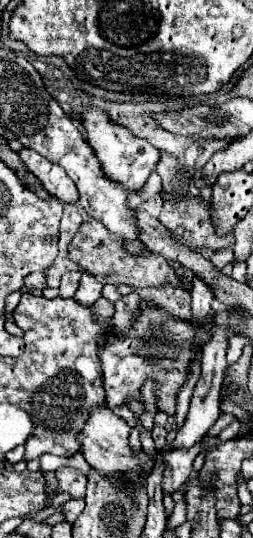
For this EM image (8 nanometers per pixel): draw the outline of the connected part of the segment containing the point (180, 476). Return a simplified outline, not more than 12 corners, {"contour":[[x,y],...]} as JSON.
{"contour":[[201,442],[165,456],[163,492],[187,482]]}

